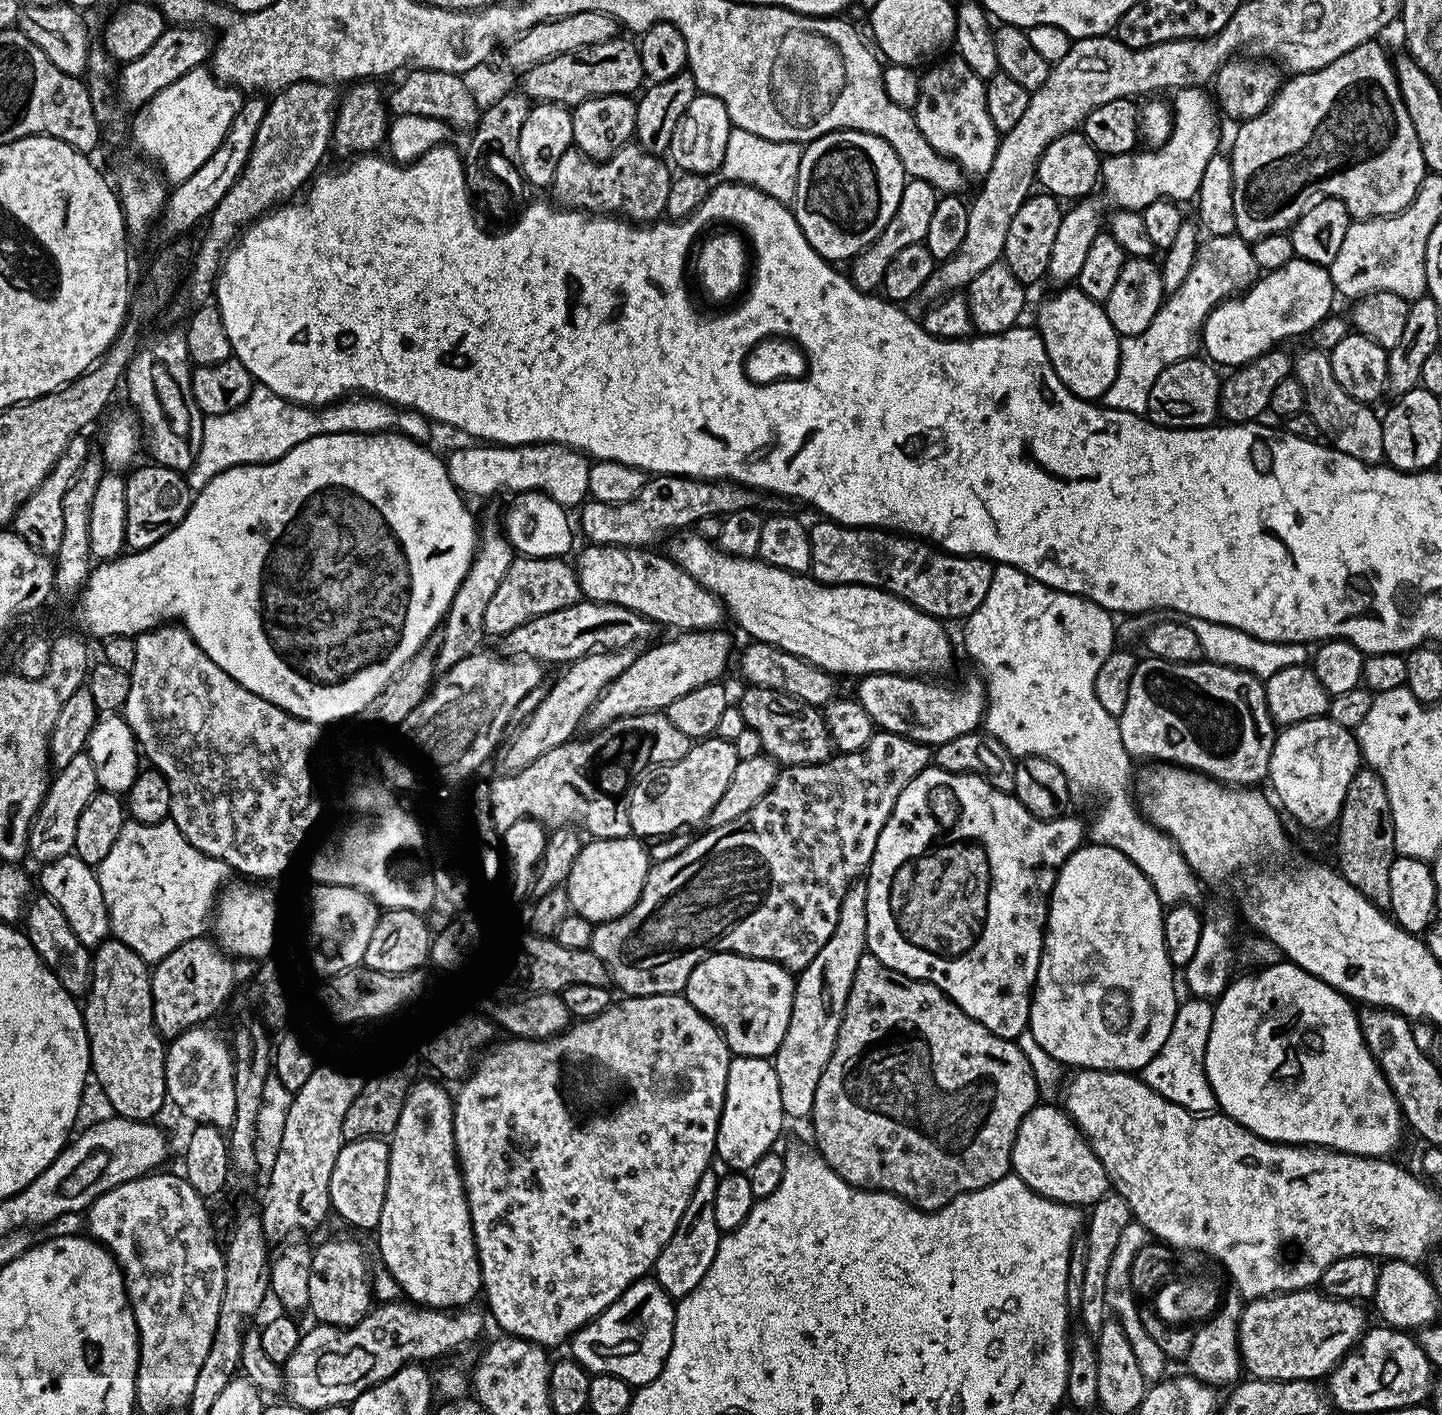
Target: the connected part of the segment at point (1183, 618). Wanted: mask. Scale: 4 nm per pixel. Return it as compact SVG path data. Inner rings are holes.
M1156 608L1154 611L1133 613L1123 617L1117 623L1117 641L1128 644L1136 641L1139 637L1145 637L1150 629L1160 625L1162 622L1178 622L1187 624L1198 637L1202 645L1204 657L1209 663L1226 665L1228 668L1242 669L1244 672L1256 676L1261 681L1268 680L1269 676L1276 674L1278 670L1288 665L1300 665L1305 663L1310 656L1309 649L1303 644L1270 643L1265 640L1254 638L1244 631L1234 630L1220 623L1210 623L1206 619L1194 618L1178 610L1169 608Z

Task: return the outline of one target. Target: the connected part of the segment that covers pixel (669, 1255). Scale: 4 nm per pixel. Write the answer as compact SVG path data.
M706 1171L702 1178L698 1178L698 1186L694 1186L694 1194L690 1194L690 1202L686 1202L686 1210L682 1210L682 1218L670 1242L666 1242L656 1259L654 1279L670 1297L679 1298L694 1291L698 1282L702 1282L706 1270L710 1270L710 1262L714 1262L714 1254L720 1245L722 1233L718 1222L714 1222L714 1197L720 1176L714 1172Z

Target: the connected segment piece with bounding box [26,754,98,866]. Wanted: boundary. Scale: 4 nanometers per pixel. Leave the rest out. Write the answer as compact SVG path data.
M87 754L76 756L65 768L59 769L51 777L48 793L40 803L40 808L32 819L32 826L28 829L26 852L29 857L32 855L37 860L37 865L49 864L54 858L62 858L72 852L74 833L78 830L78 818L97 791L94 766Z

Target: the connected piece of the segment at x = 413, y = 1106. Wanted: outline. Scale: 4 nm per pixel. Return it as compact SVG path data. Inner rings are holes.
M421 1079L413 1084L412 1091L408 1093L408 1098L402 1108L402 1114L398 1120L398 1126L390 1137L390 1147L388 1157L390 1158L390 1174L386 1182L386 1202L382 1202L382 1218L378 1226L374 1229L376 1244L380 1247L380 1260L384 1263L384 1268L396 1279L396 1284L405 1292L407 1299L417 1306L426 1308L442 1308L445 1310L455 1310L469 1307L473 1303L475 1296L479 1297L482 1292L480 1283L480 1263L476 1253L476 1243L474 1242L474 1230L470 1222L470 1210L468 1209L468 1199L464 1193L464 1179L460 1173L460 1159L456 1156L456 1138L454 1136L454 1122L452 1121L453 1097L448 1096L444 1088L439 1088L432 1080Z

